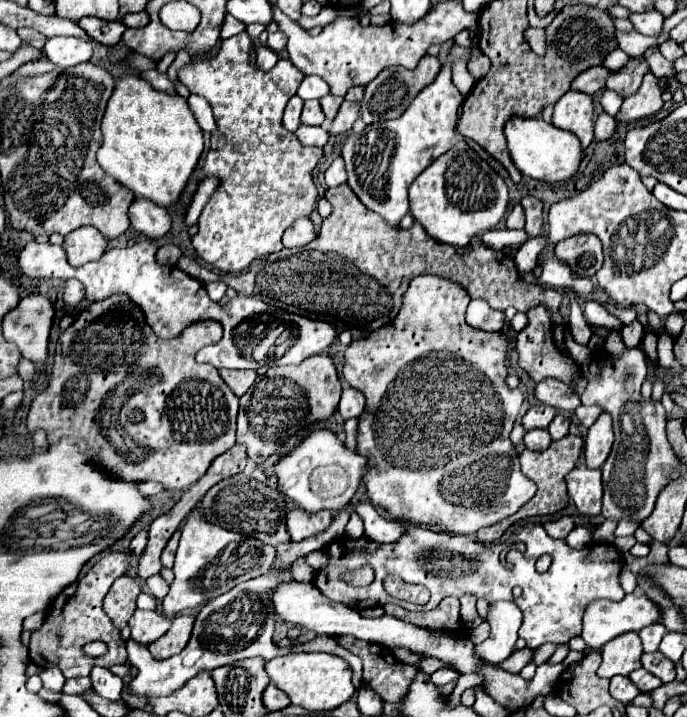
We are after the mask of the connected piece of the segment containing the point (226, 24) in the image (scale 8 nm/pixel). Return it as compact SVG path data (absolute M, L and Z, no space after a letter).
M226 14L224 22L222 22L222 30L220 30L220 38L232 38L236 34L240 34L242 30L246 30L246 24L234 20L234 16Z

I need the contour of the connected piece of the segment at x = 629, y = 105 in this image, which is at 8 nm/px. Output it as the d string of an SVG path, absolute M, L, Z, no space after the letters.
M646 72L642 86L636 94L624 98L624 104L616 116L616 122L634 122L656 114L664 106L662 88L658 88L658 78L652 72Z

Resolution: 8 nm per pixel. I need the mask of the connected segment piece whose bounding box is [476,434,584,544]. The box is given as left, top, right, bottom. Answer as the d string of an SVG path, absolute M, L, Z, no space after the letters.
M564 436L562 440L558 442L552 442L550 448L546 448L544 452L534 452L534 450L524 450L520 454L520 466L522 466L522 474L526 478L530 478L536 486L538 486L538 492L536 496L524 504L516 514L508 516L506 520L494 524L494 526L488 526L488 528L480 528L480 532L476 534L478 542L496 542L502 538L502 534L508 530L508 526L512 526L514 522L522 520L522 518L530 518L530 516L544 516L544 514L554 514L554 512L560 512L568 506L570 498L568 498L568 492L566 492L566 482L564 482L564 476L576 466L576 462L580 460L580 454L582 454L582 438L580 436Z

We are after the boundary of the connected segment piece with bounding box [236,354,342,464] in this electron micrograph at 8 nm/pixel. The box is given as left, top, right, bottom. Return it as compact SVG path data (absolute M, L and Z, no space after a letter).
M326 354L310 356L298 366L272 366L266 370L266 374L258 376L256 382L250 386L250 390L240 398L240 412L238 412L238 432L236 432L236 444L246 446L248 460L256 464L264 464L272 454L278 452L278 448L288 440L290 428L308 428L314 422L328 420L338 406L342 394L342 386L336 374L336 368L332 360Z

